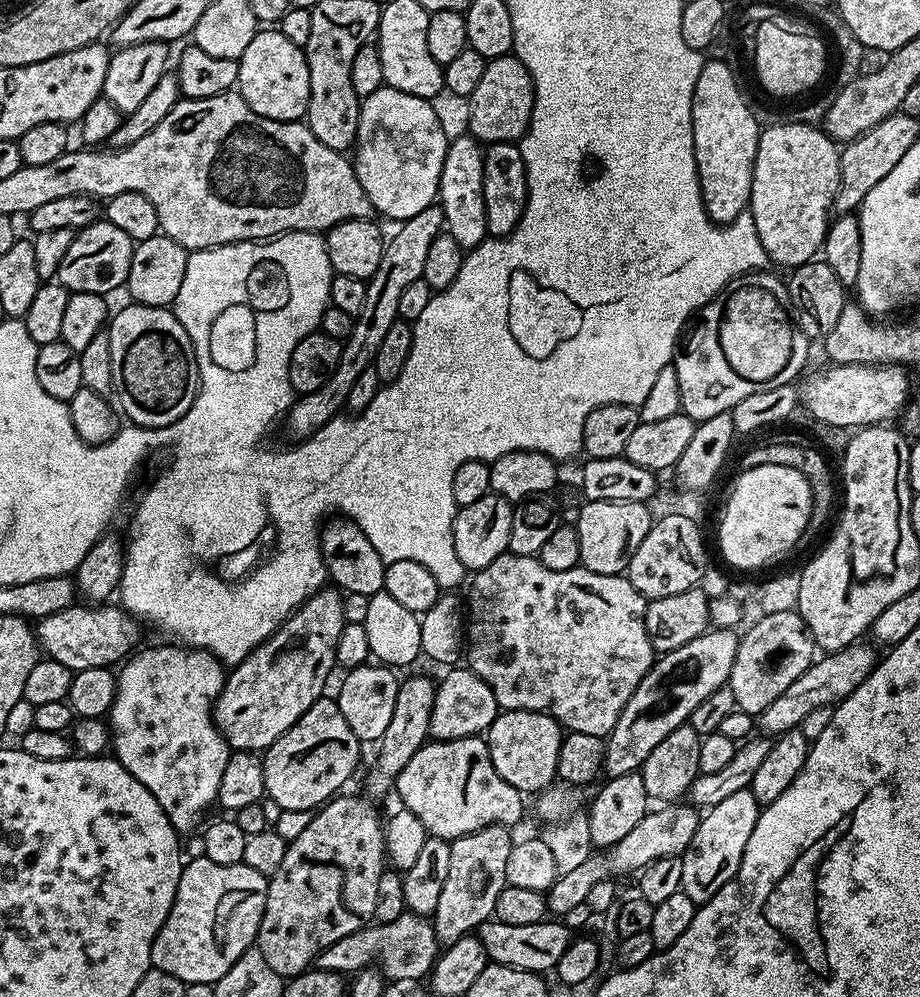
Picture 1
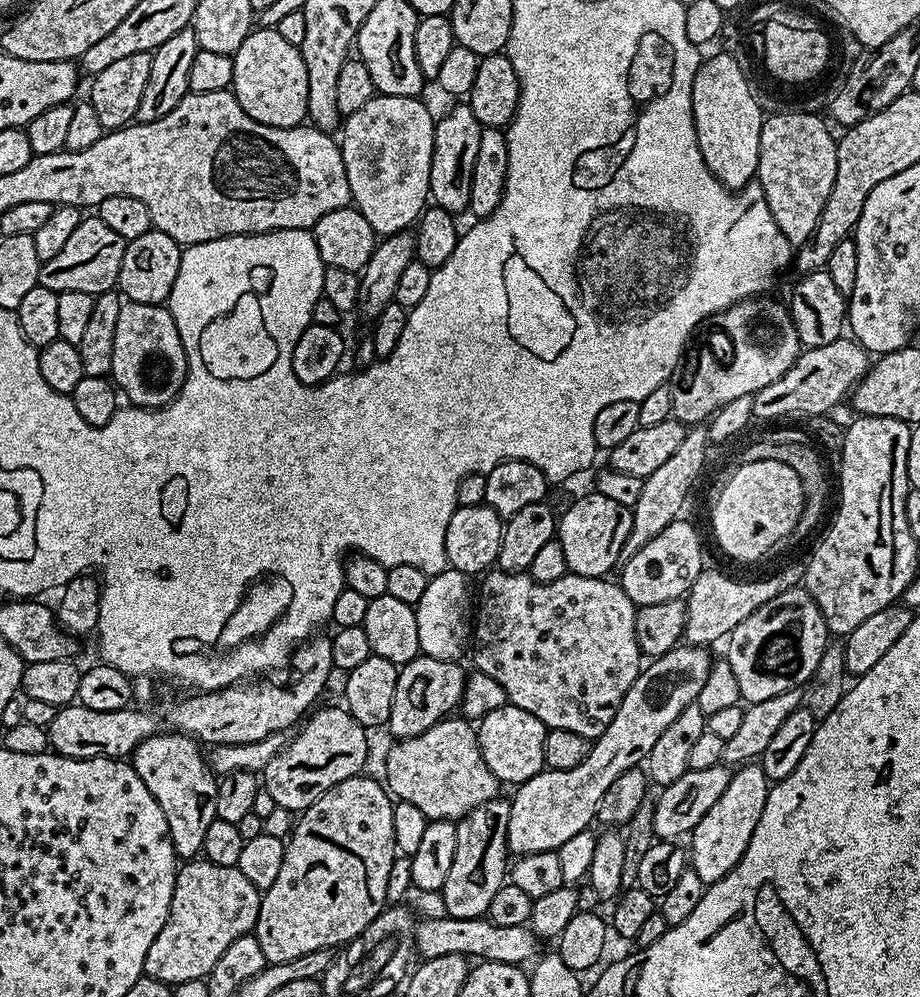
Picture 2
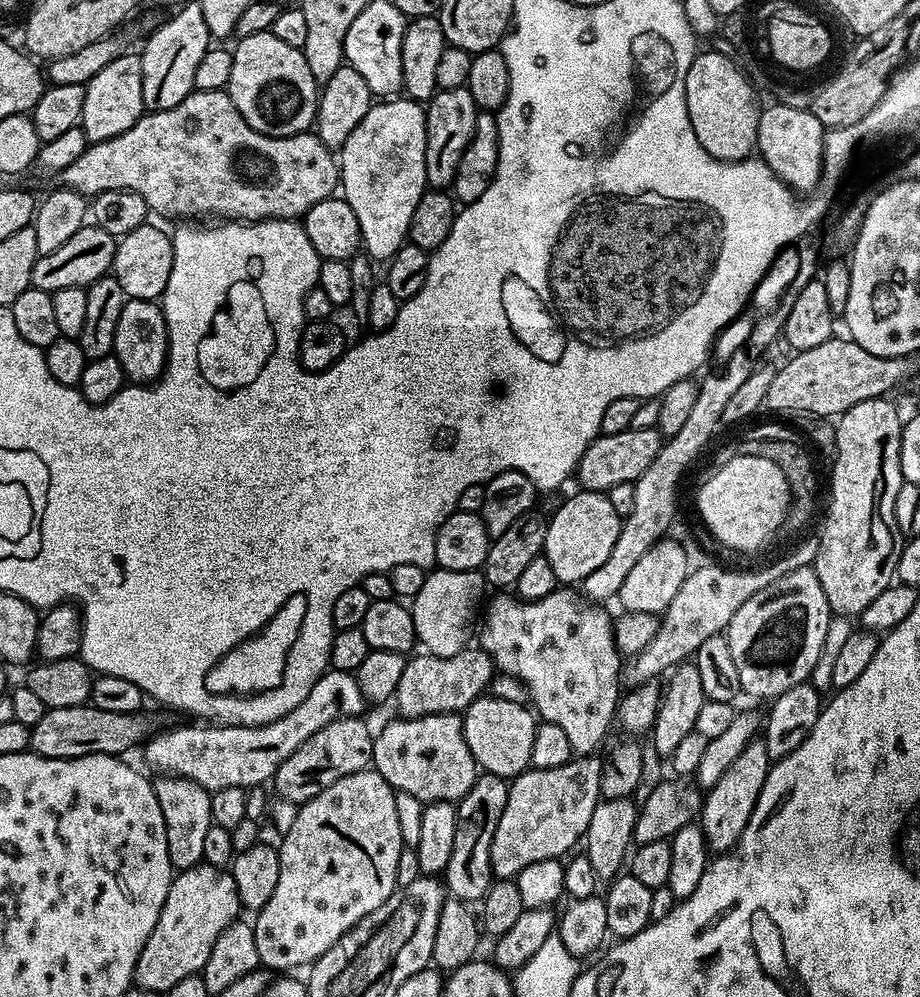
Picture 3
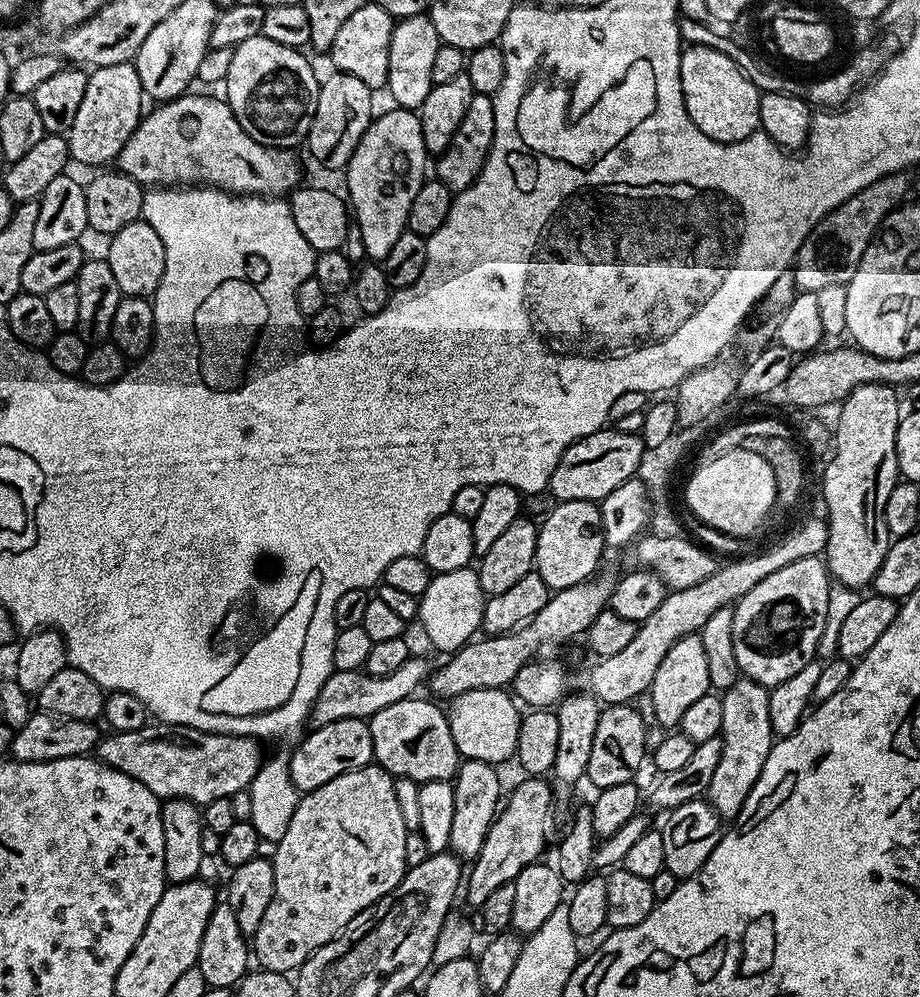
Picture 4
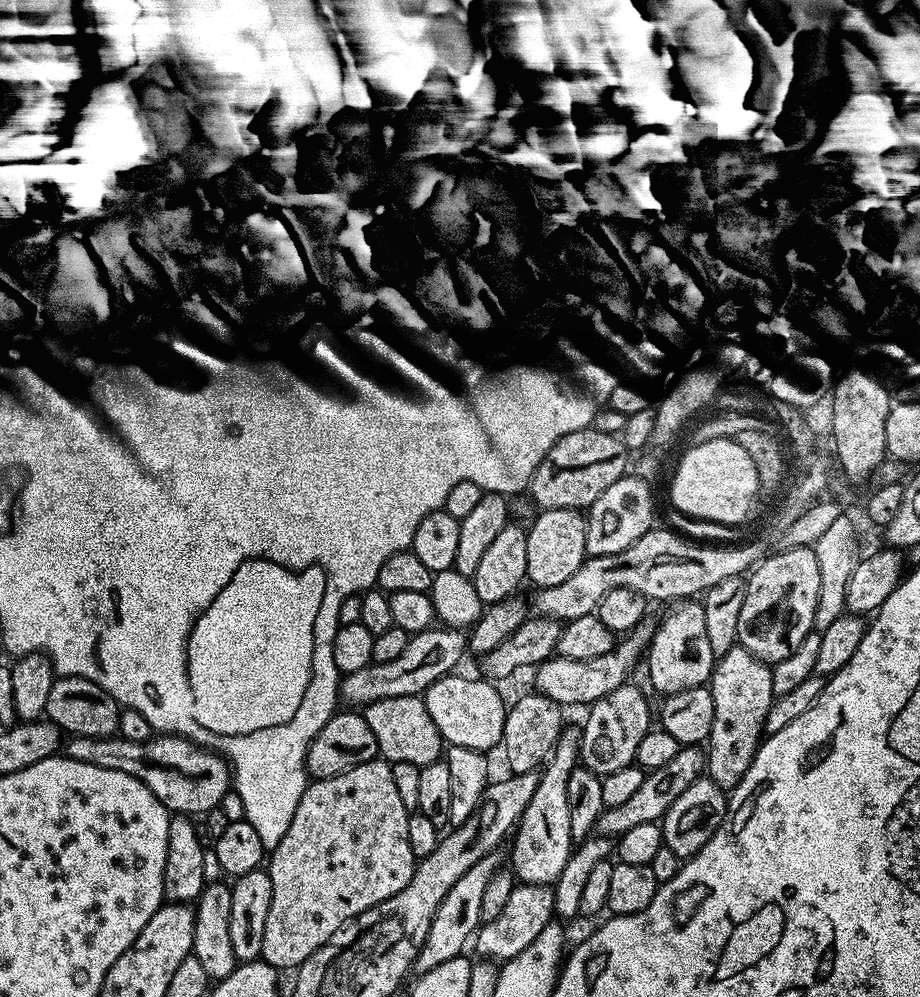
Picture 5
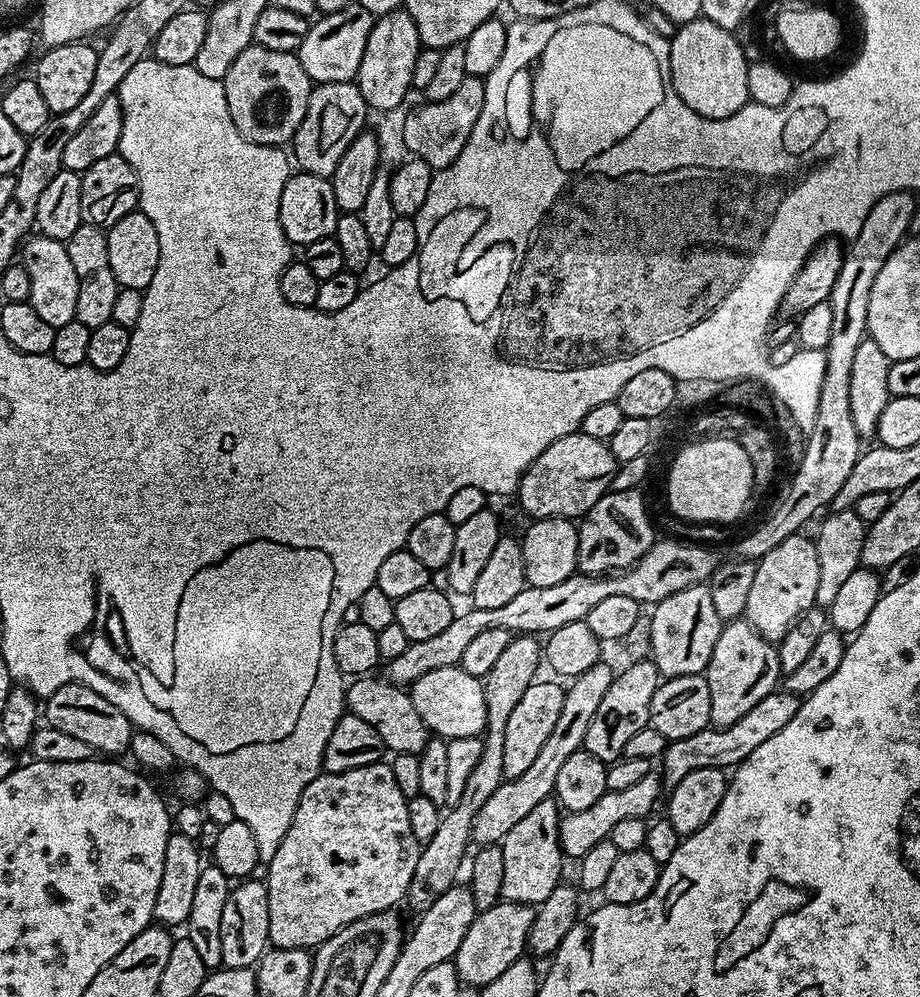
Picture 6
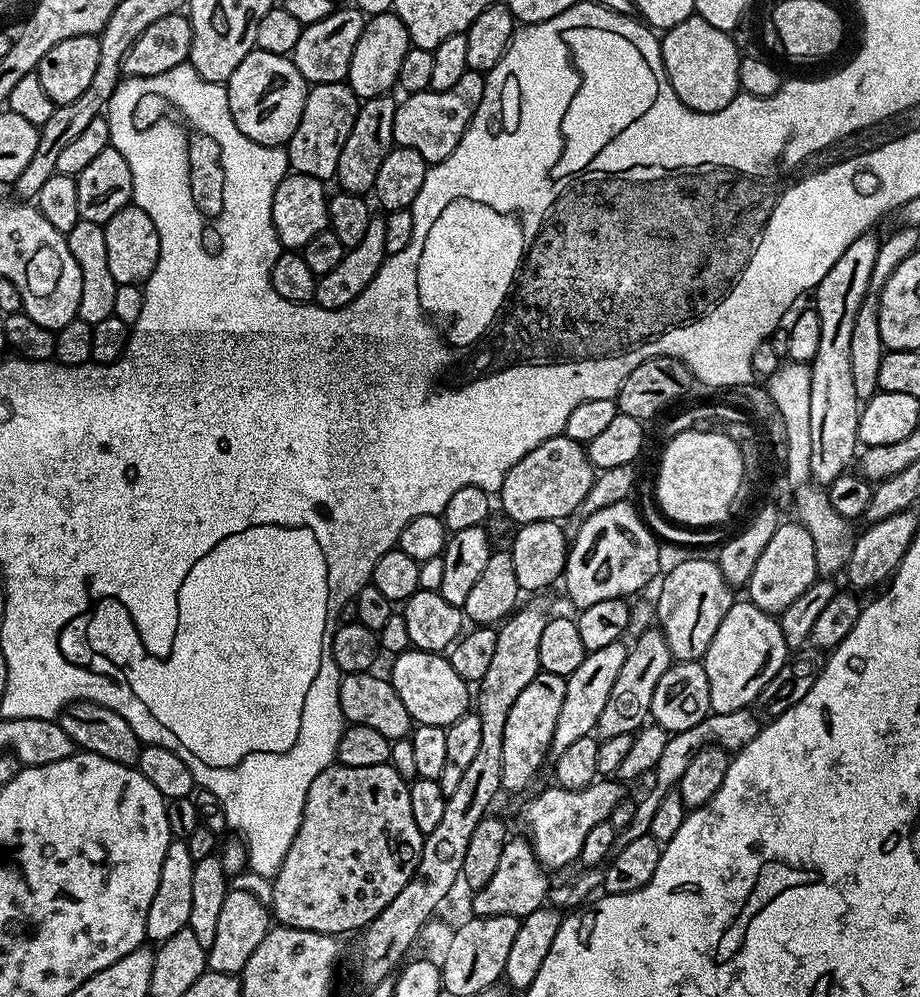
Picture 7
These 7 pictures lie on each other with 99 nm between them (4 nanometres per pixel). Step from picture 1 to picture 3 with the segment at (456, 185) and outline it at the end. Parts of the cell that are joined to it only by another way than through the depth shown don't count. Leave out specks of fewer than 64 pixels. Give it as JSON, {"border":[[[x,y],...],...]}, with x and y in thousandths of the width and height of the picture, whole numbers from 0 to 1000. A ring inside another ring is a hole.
{"border":[[[508,86],[493,90],[477,89],[468,100],[464,101],[463,118],[463,179],[465,189],[470,191],[490,190],[498,162],[515,134],[520,109],[515,98],[511,98]]]}

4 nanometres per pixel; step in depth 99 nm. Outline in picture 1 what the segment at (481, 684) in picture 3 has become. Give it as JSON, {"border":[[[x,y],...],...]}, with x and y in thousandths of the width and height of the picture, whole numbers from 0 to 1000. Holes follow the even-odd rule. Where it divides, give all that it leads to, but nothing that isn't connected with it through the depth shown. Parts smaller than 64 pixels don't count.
{"border":[[[448,678],[445,682],[441,680],[435,682],[435,691],[433,692],[433,704],[428,704],[428,716],[424,719],[424,729],[420,731],[420,736],[415,736],[415,740],[411,744],[413,755],[409,758],[409,767],[404,770],[404,775],[400,778],[400,794],[399,797],[410,800],[416,794],[425,795],[427,793],[433,776],[437,772],[437,768],[441,768],[441,764],[446,764],[446,760],[450,760],[450,756],[463,745],[467,738],[467,720],[470,719],[470,709],[472,708],[472,700],[474,699],[474,686],[465,678]]]}

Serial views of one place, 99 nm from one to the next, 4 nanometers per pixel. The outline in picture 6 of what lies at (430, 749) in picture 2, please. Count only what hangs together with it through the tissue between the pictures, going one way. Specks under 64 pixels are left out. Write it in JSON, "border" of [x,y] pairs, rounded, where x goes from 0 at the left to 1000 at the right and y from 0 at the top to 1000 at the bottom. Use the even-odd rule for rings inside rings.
{"border":[[[401,676],[384,681],[376,690],[376,710],[382,717],[393,720],[407,732],[411,732],[411,740],[415,740],[418,751],[423,755],[434,756],[447,754],[455,756],[461,753],[467,741],[467,735],[459,724],[459,716],[450,712],[447,697],[438,689],[432,688],[421,681],[408,682]]]}

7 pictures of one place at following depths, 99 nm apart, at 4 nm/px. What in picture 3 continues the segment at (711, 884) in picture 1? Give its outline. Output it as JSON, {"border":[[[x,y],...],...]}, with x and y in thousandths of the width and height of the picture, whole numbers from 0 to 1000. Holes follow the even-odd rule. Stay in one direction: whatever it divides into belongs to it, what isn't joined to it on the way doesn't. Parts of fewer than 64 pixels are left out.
{"border":[[[823,740],[811,748],[811,752],[807,752],[807,756],[802,756],[802,760],[798,760],[798,764],[793,764],[778,787],[768,791],[759,825],[775,856],[791,855],[802,845],[802,841],[807,841],[807,832],[811,832],[811,824],[815,824],[815,816],[820,816],[820,808],[835,779],[836,769],[833,748],[829,741]]]}

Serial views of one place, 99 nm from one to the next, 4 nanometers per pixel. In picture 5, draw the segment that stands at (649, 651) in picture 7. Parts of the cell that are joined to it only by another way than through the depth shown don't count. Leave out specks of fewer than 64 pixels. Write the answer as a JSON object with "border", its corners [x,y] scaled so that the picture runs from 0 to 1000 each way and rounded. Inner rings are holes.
{"border":[[[690,693],[667,696],[659,704],[648,707],[638,715],[637,752],[634,773],[642,781],[655,784],[692,769],[698,756],[698,744],[707,737],[704,714]]]}

